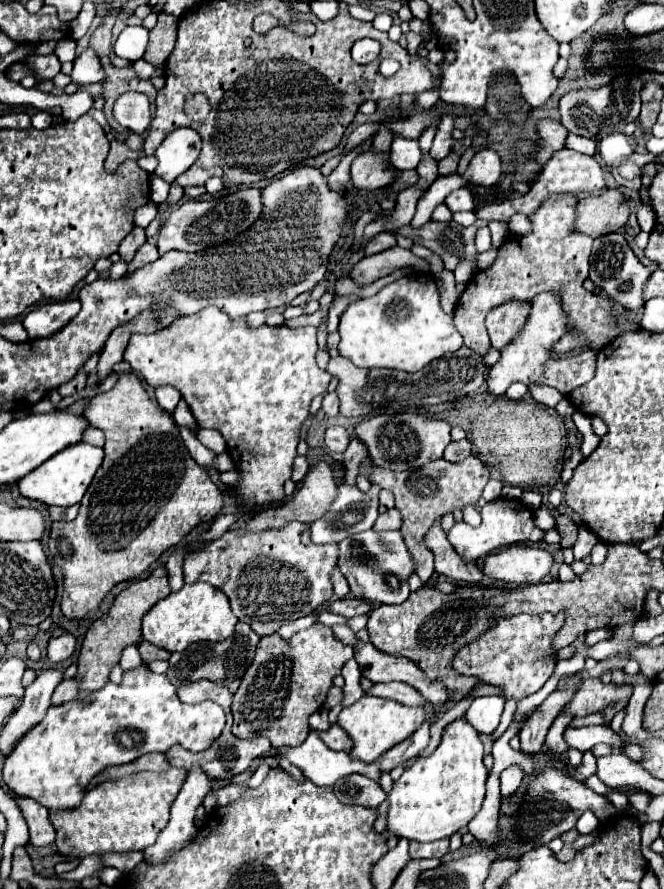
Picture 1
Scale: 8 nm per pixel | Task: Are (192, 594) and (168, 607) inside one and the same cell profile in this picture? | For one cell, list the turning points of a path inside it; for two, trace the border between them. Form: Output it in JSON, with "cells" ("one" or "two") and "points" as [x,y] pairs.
{"cells":"one","points":[[178,597]]}

